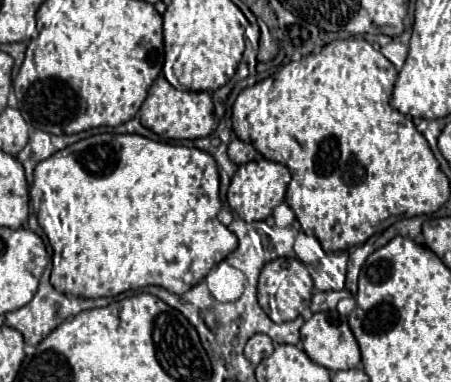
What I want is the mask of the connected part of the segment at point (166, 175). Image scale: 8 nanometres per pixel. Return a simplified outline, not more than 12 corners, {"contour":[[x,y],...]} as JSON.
{"contour":[[96,134],[34,168],[52,286],[188,292],[238,246],[216,160]]}

